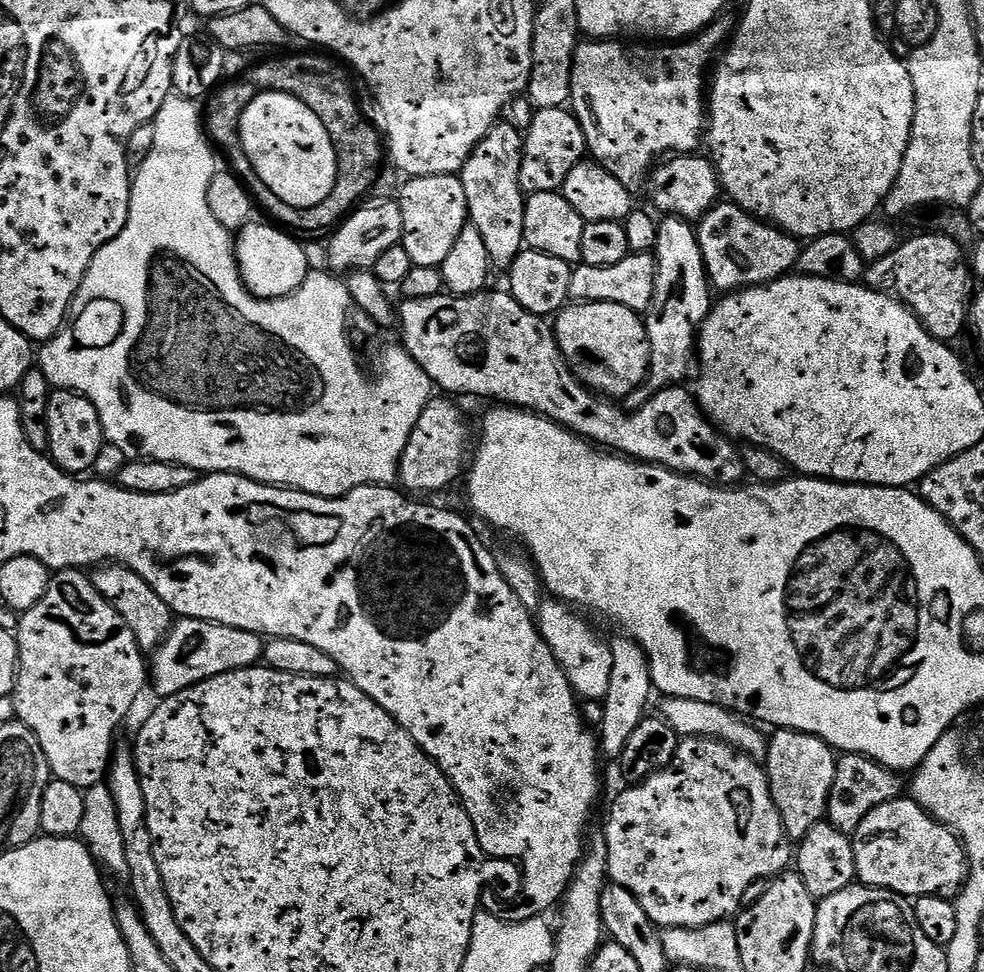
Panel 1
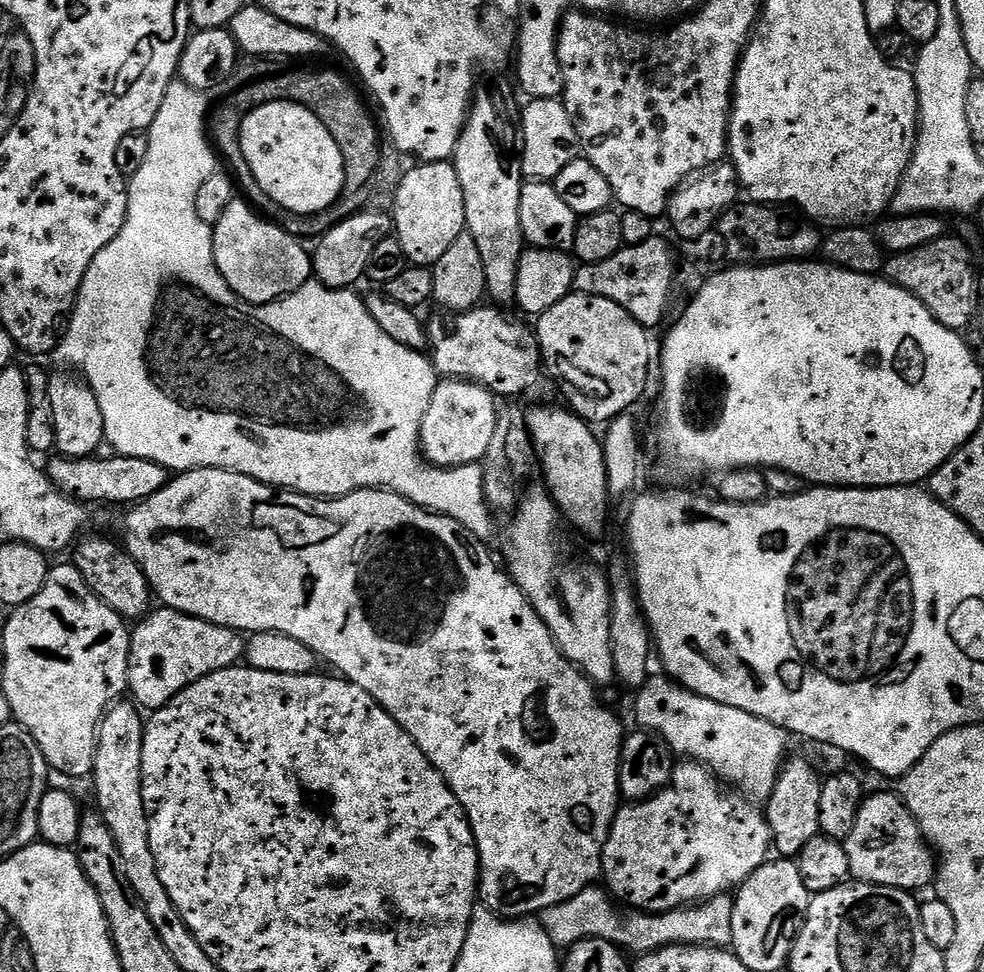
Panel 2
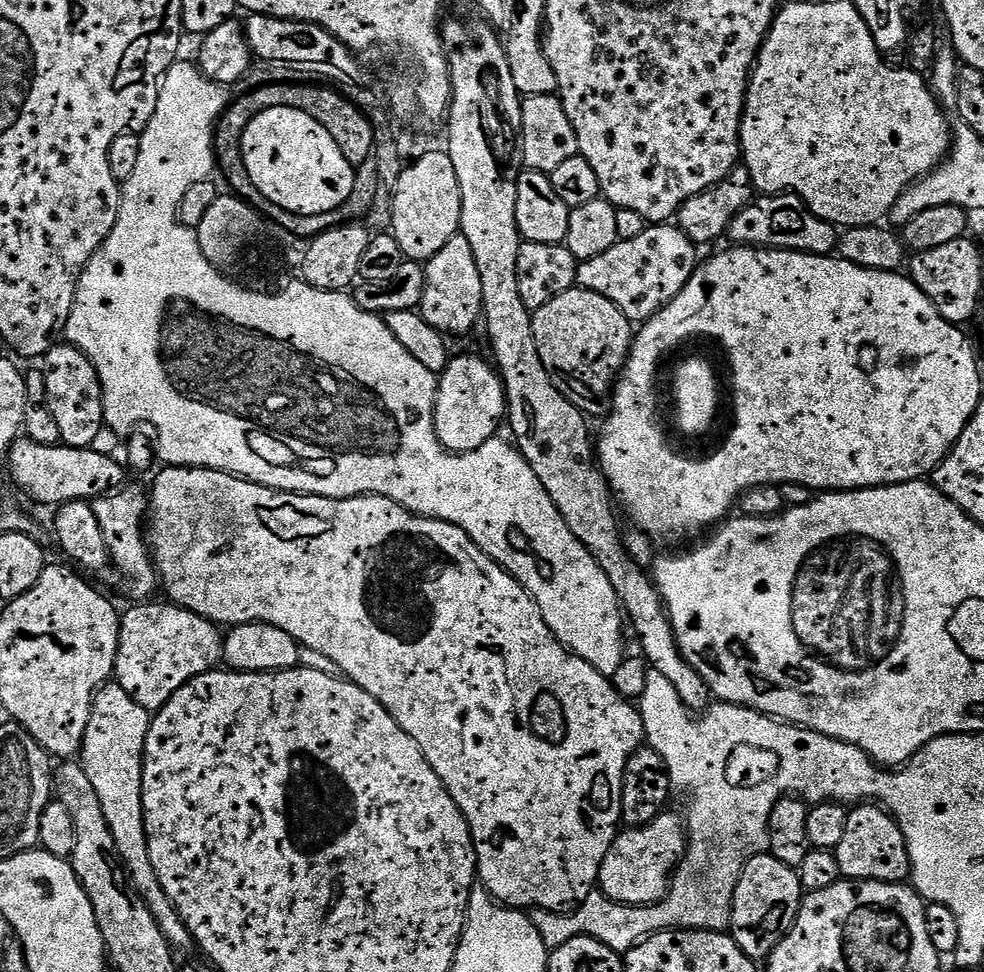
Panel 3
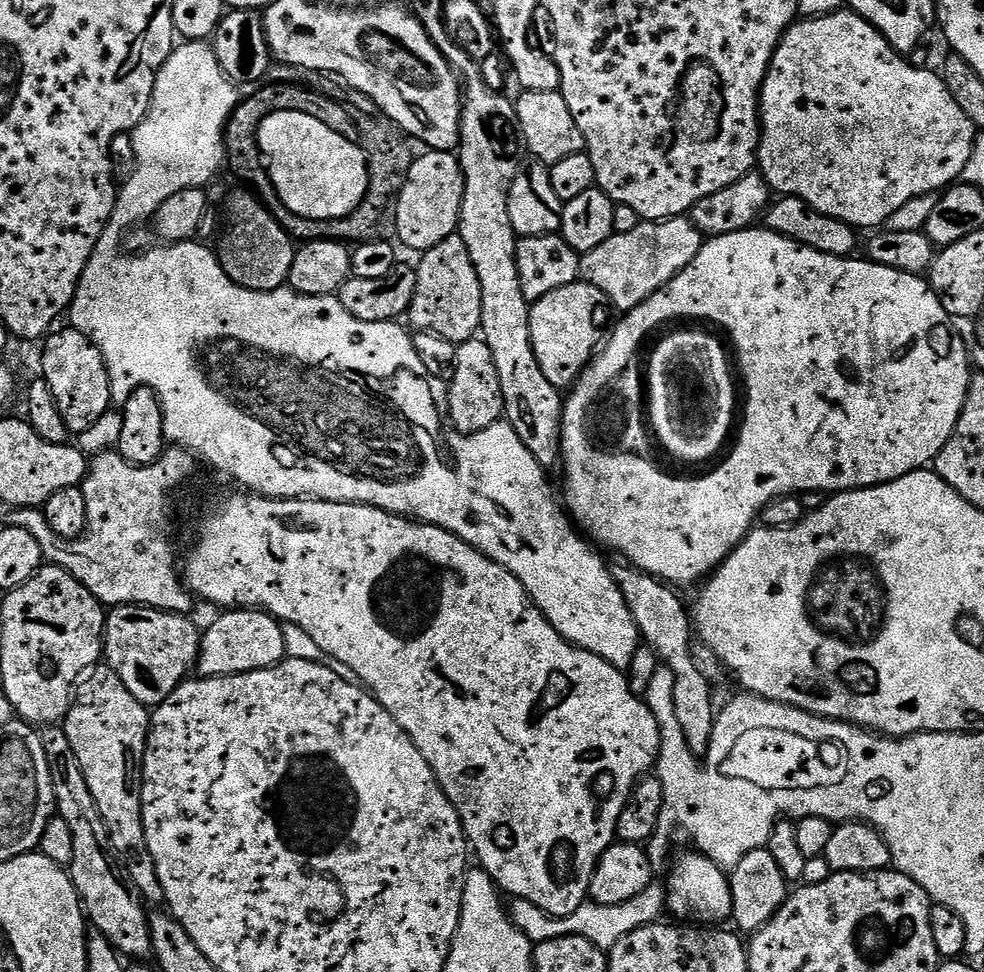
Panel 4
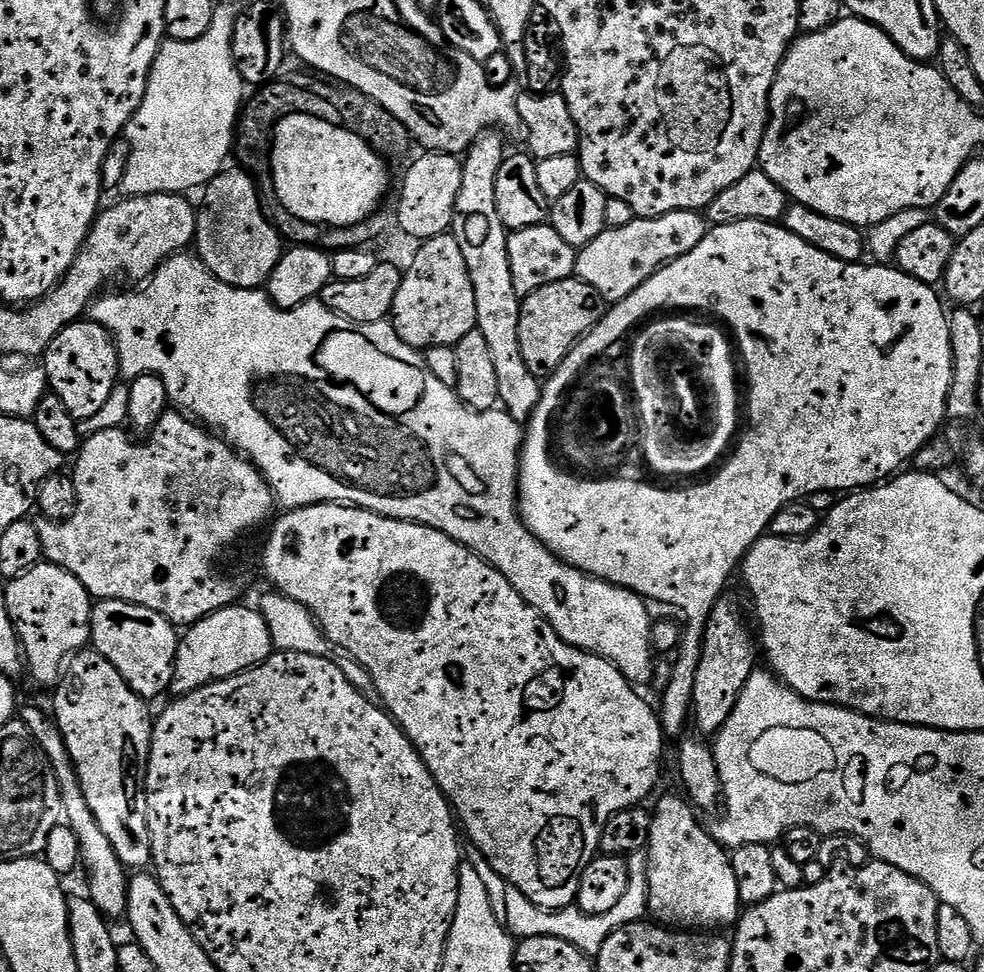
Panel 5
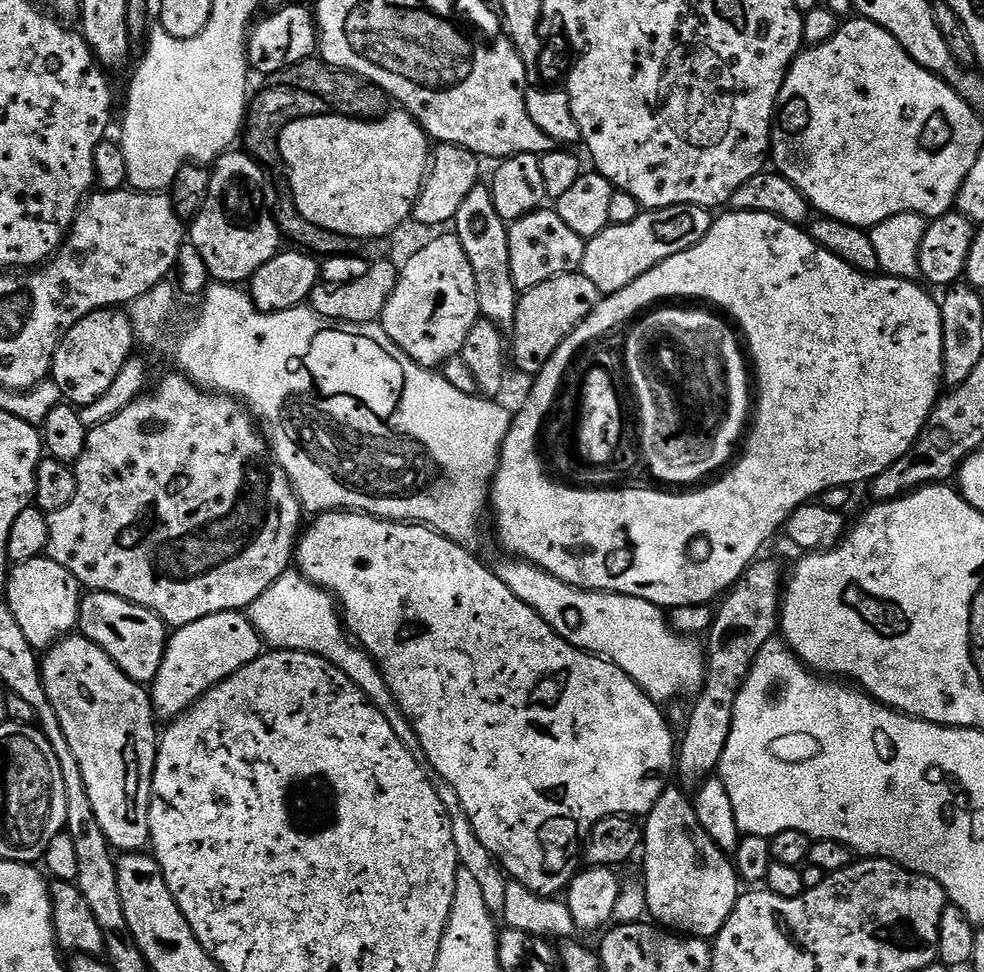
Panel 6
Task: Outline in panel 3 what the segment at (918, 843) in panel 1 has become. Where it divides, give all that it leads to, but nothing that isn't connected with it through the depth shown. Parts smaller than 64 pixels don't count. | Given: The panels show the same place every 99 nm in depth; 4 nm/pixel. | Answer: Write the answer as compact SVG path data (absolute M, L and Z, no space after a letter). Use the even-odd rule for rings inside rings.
M860 802L849 811L846 818L846 831L842 842L835 851L838 870L845 880L873 880L898 884L909 879L912 867L910 854L906 850L906 838L898 822L875 802ZM856 808L856 809L855 809Z

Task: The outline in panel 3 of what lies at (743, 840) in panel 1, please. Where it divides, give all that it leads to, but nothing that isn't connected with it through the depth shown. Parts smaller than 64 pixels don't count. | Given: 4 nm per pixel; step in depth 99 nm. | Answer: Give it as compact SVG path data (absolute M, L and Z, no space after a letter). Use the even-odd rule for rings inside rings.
M672 810L661 812L658 818L654 818L649 824L640 828L625 827L617 835L616 840L610 846L606 858L600 867L600 879L598 881L599 891L604 891L609 901L614 904L657 904L662 897L668 893L670 877L674 869L680 863L686 851L686 824Z

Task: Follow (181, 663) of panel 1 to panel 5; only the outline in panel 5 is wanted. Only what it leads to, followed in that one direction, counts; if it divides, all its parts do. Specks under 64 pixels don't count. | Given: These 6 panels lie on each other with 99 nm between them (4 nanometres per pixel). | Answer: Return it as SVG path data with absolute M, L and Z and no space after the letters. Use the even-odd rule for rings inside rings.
M96 600L93 603L91 647L103 654L145 701L152 702L155 696L171 689L177 643L177 625L146 606L121 600Z

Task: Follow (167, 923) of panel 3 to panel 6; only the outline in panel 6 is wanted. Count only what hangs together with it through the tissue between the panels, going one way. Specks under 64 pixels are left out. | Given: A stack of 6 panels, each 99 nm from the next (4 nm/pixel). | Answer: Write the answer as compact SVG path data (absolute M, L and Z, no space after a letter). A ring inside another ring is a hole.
M69 634L47 649L42 656L42 673L45 692L57 712L62 733L70 742L70 750L74 750L74 758L78 758L78 766L82 766L82 782L86 784L86 794L98 826L102 826L117 853L136 854L147 849L150 844L148 807L152 801L152 771L158 747L158 720L152 710L149 689L131 680L83 634Z

